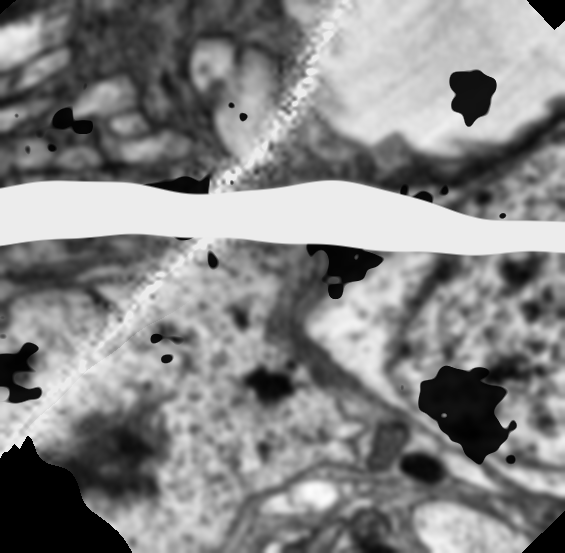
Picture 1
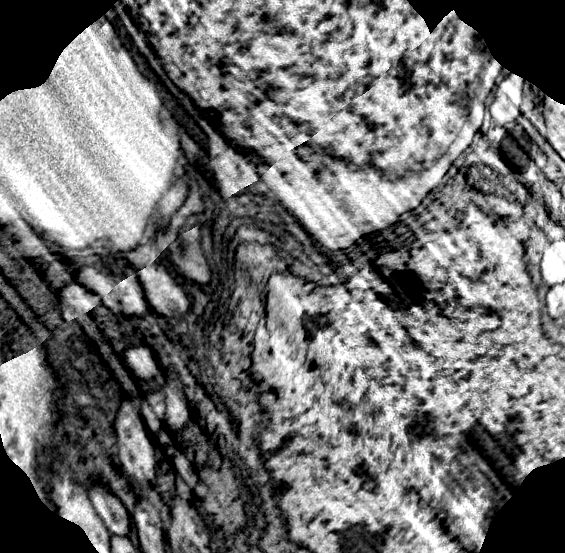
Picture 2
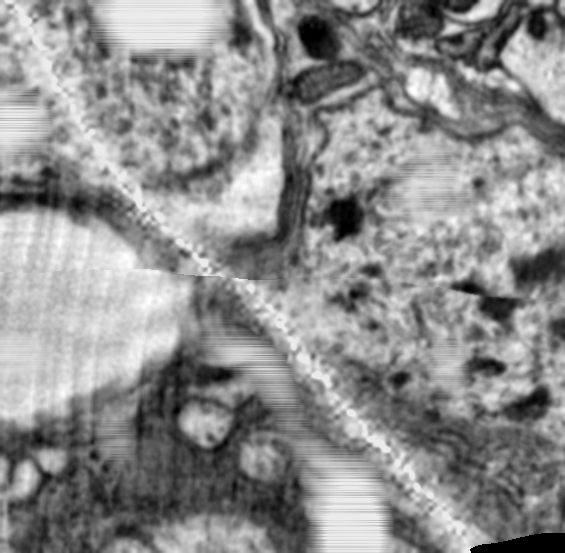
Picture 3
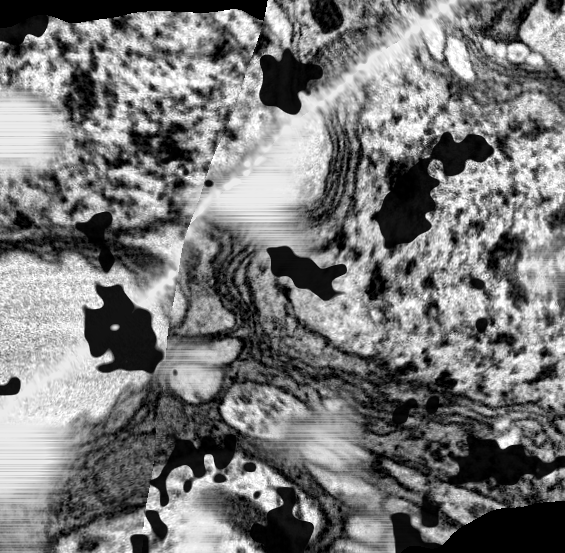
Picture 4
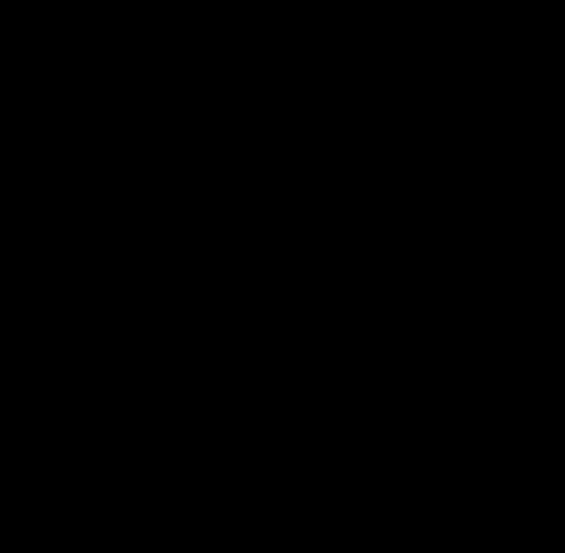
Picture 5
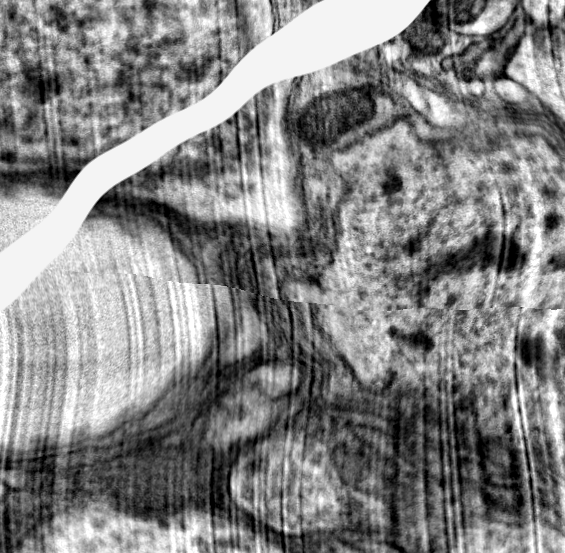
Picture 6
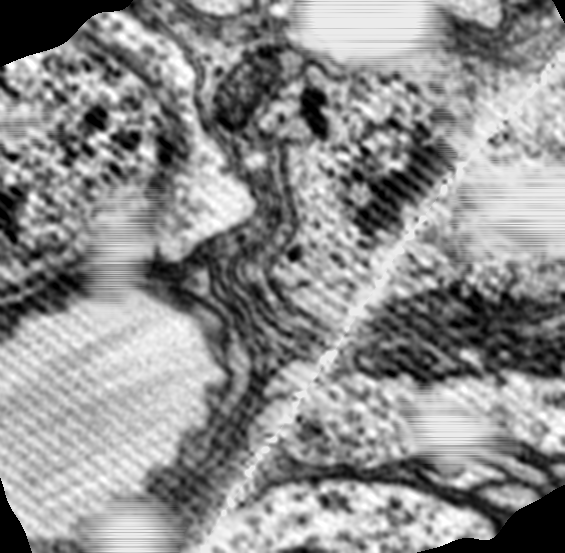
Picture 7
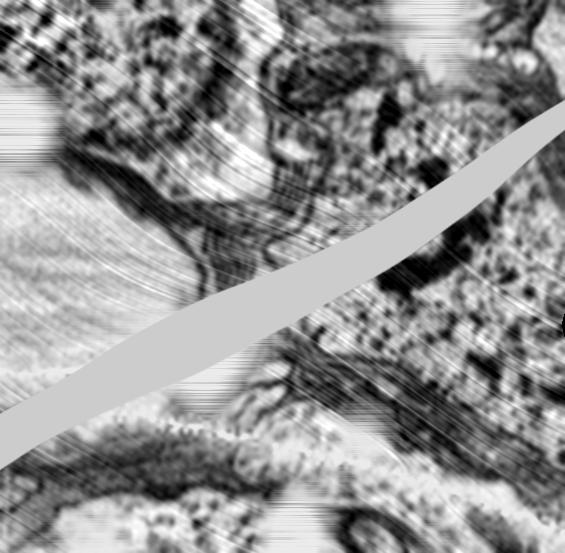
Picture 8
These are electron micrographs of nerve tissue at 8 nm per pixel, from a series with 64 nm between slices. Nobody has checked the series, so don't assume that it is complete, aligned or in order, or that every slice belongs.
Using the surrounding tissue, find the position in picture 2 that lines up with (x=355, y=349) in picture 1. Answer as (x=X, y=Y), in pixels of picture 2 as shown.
(x=363, y=209)

